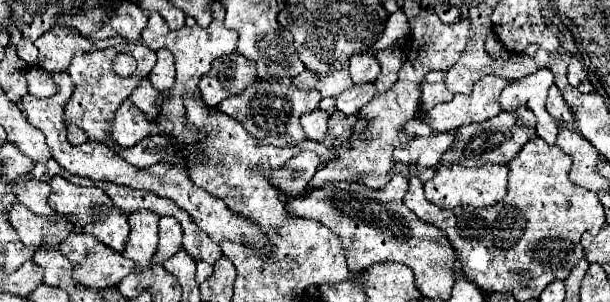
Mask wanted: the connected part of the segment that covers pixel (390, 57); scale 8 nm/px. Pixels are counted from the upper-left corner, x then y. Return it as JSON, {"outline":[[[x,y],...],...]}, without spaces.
{"outline":[[[405,36],[397,44],[393,44],[387,50],[381,50],[381,52],[375,54],[375,58],[381,64],[381,74],[375,80],[375,88],[379,92],[385,92],[395,84],[397,74],[399,74],[403,62],[407,60],[407,54],[409,54],[409,42],[411,42],[411,38]]]}

